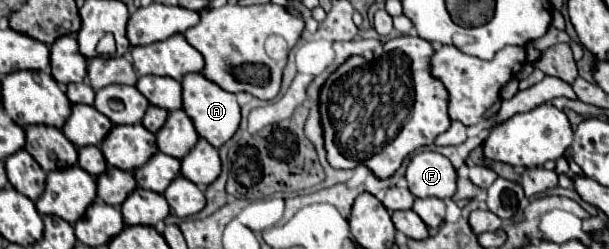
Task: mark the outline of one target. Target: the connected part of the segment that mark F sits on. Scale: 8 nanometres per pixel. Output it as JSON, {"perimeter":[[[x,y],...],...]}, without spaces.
{"perimeter":[[[434,151],[416,153],[406,169],[406,179],[414,197],[448,199],[456,193],[456,171],[452,163]]]}

